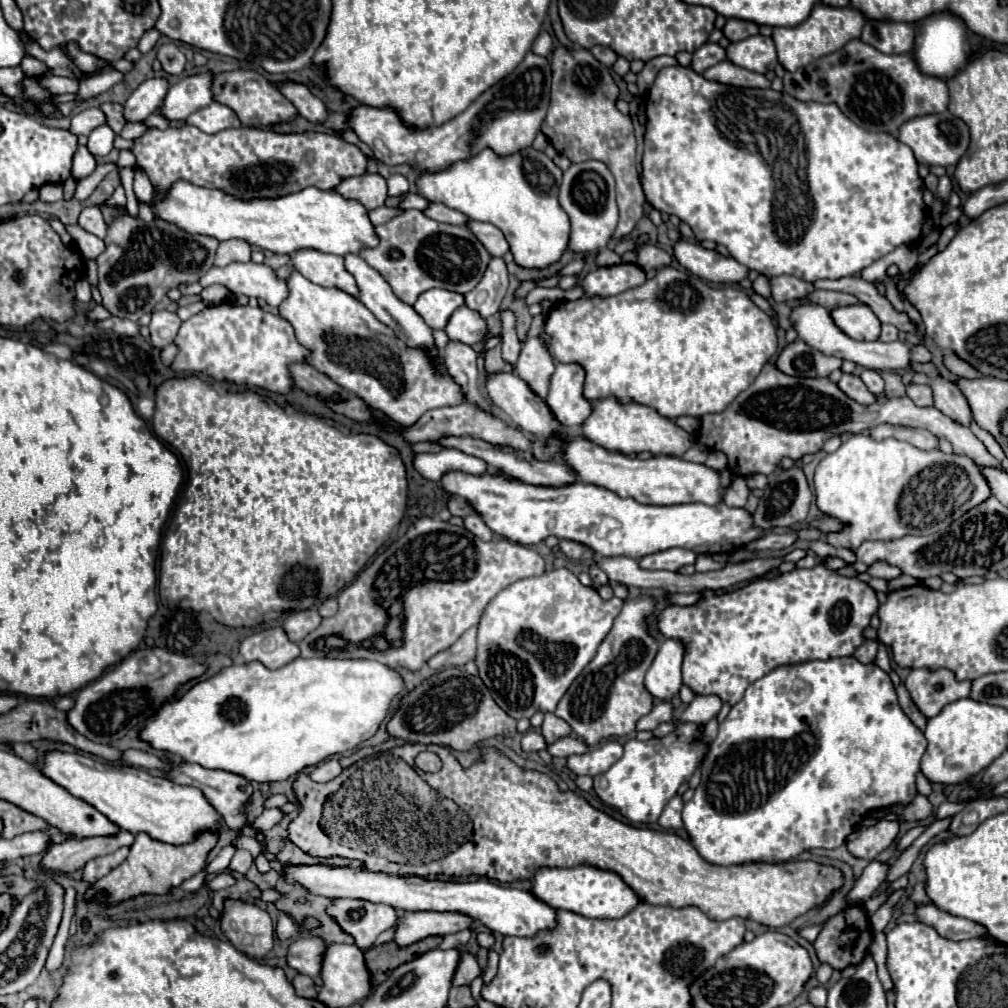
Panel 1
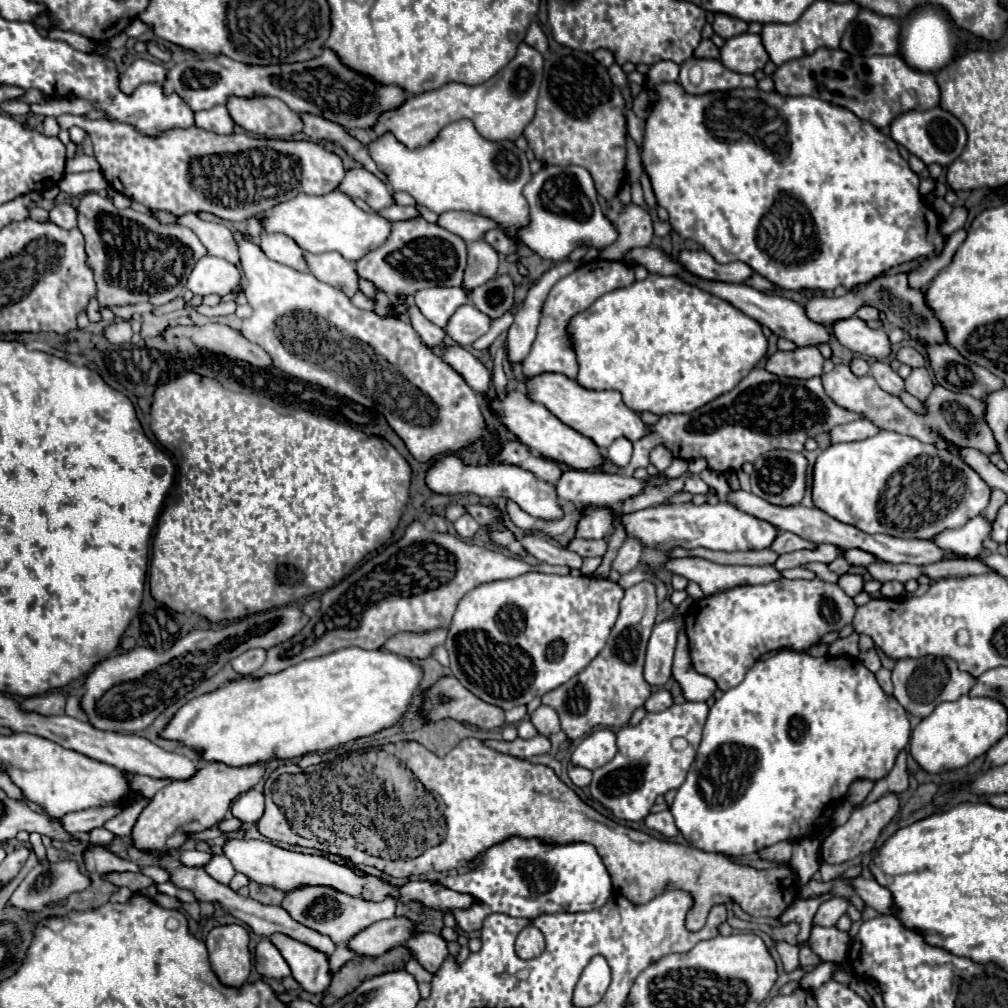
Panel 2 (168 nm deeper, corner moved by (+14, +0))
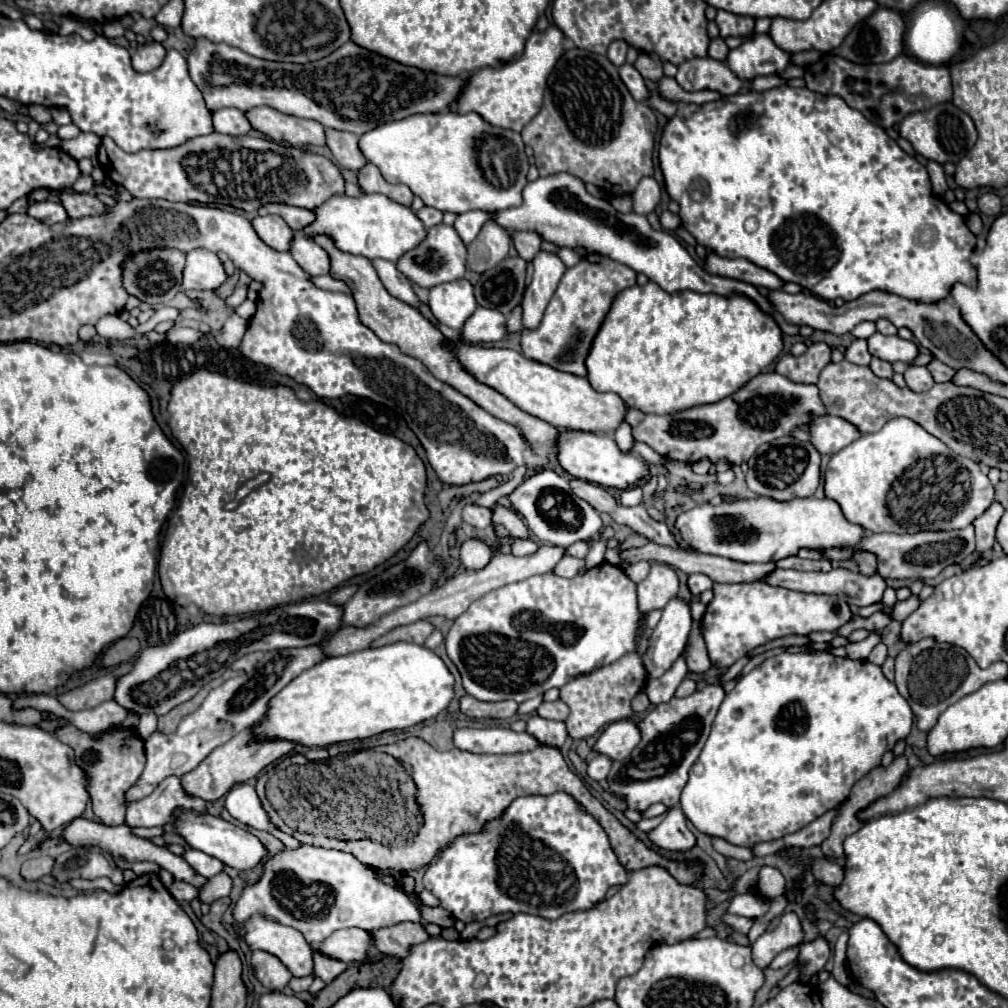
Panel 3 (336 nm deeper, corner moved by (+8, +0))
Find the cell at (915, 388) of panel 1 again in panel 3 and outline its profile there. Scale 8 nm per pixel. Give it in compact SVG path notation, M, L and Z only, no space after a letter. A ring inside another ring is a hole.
M872 358L870 370L872 370L876 376L880 376L880 378L892 378L892 374L894 374L892 364L890 364L890 362L884 362L884 360L880 360L880 358Z

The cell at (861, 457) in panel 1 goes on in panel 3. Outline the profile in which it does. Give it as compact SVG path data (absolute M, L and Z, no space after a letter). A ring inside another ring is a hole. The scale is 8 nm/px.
M894 418L878 432L862 434L858 440L834 454L826 466L824 492L838 500L846 520L870 532L922 532L966 528L994 502L994 488L974 460L952 452L944 442L928 434L910 418Z

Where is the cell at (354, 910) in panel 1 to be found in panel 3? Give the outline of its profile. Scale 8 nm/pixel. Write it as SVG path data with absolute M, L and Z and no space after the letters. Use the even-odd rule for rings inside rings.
M300 844L298 848L284 848L282 852L270 854L264 860L260 880L256 884L248 884L242 888L242 894L232 910L234 922L244 922L252 914L264 914L272 920L278 920L280 924L300 930L310 946L320 944L326 936L330 936L332 932L342 930L342 928L370 930L370 928L388 928L390 924L408 922L408 920L410 922L422 920L420 910L404 894L404 890L378 880L374 868L362 864L354 854L334 850L334 848L308 846L308 844Z

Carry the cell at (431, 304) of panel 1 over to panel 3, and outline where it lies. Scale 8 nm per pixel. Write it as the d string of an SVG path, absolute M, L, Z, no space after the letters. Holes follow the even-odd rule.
M464 278L430 288L428 306L432 314L438 318L438 322L454 330L462 330L464 322L478 308L472 284Z

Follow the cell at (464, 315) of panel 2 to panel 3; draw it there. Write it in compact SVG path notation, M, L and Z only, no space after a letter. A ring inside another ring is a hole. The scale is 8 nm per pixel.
M478 308L470 320L466 320L462 334L470 342L498 342L506 336L506 316L498 310Z

